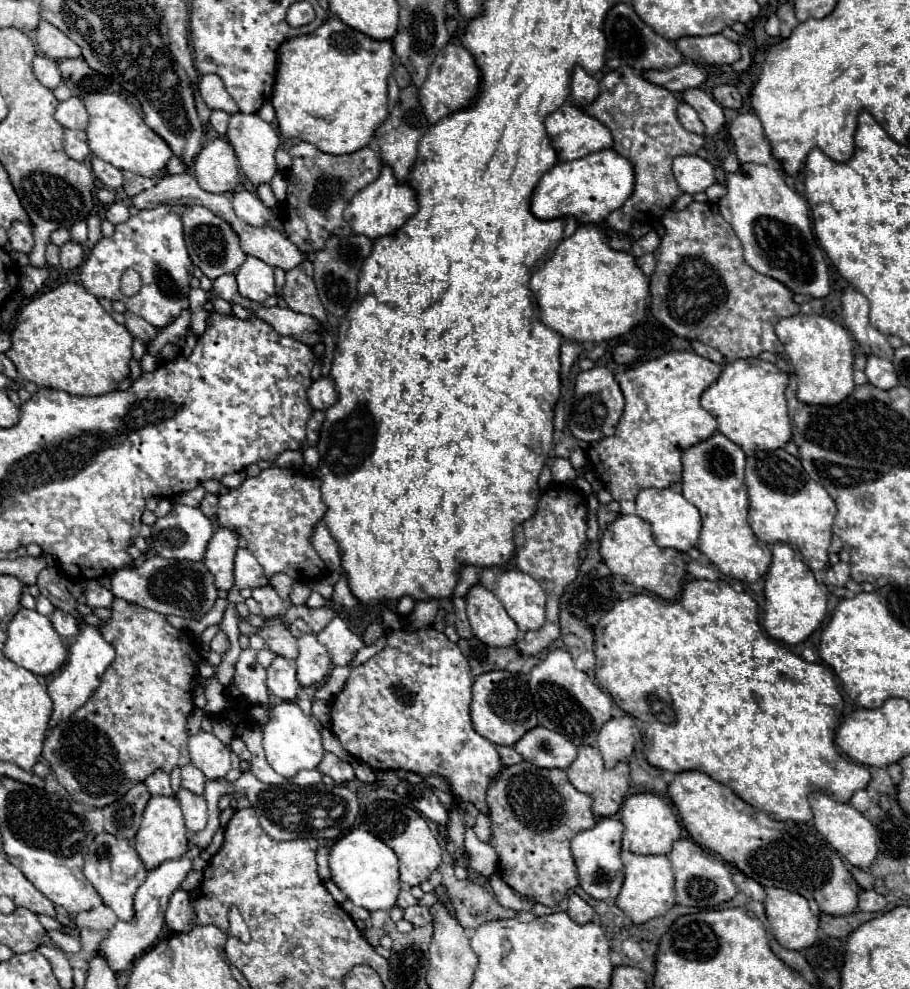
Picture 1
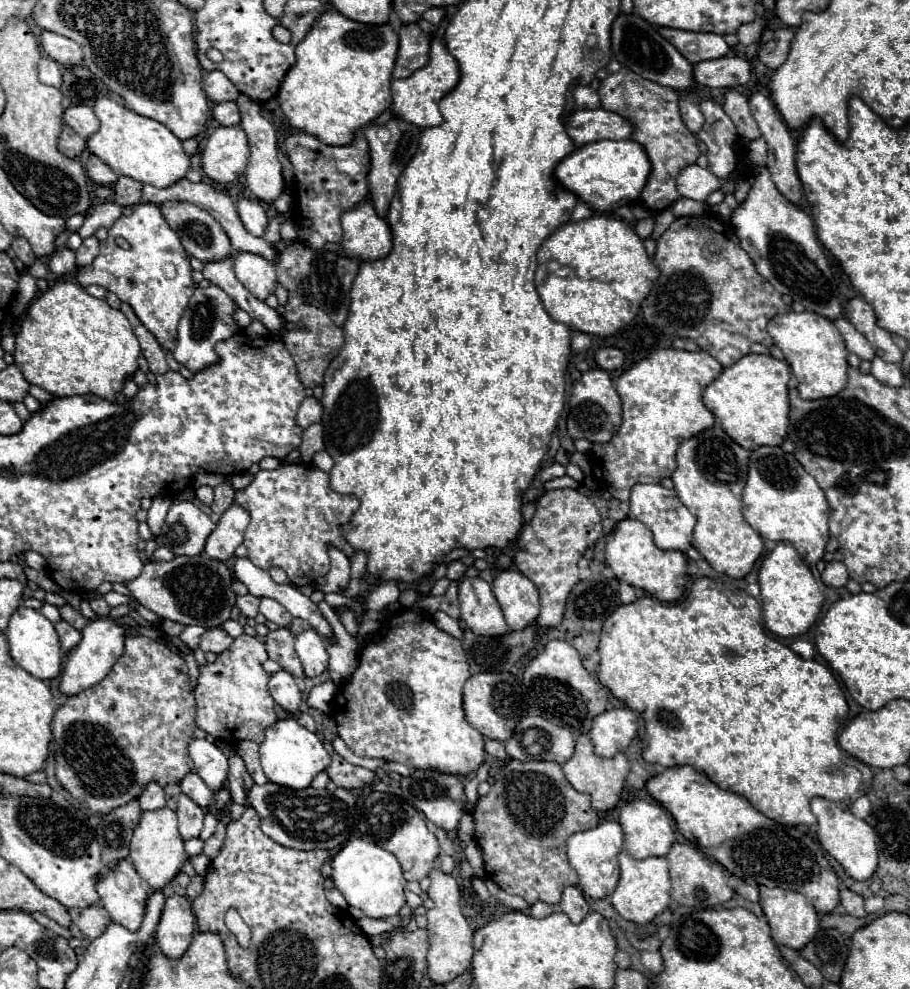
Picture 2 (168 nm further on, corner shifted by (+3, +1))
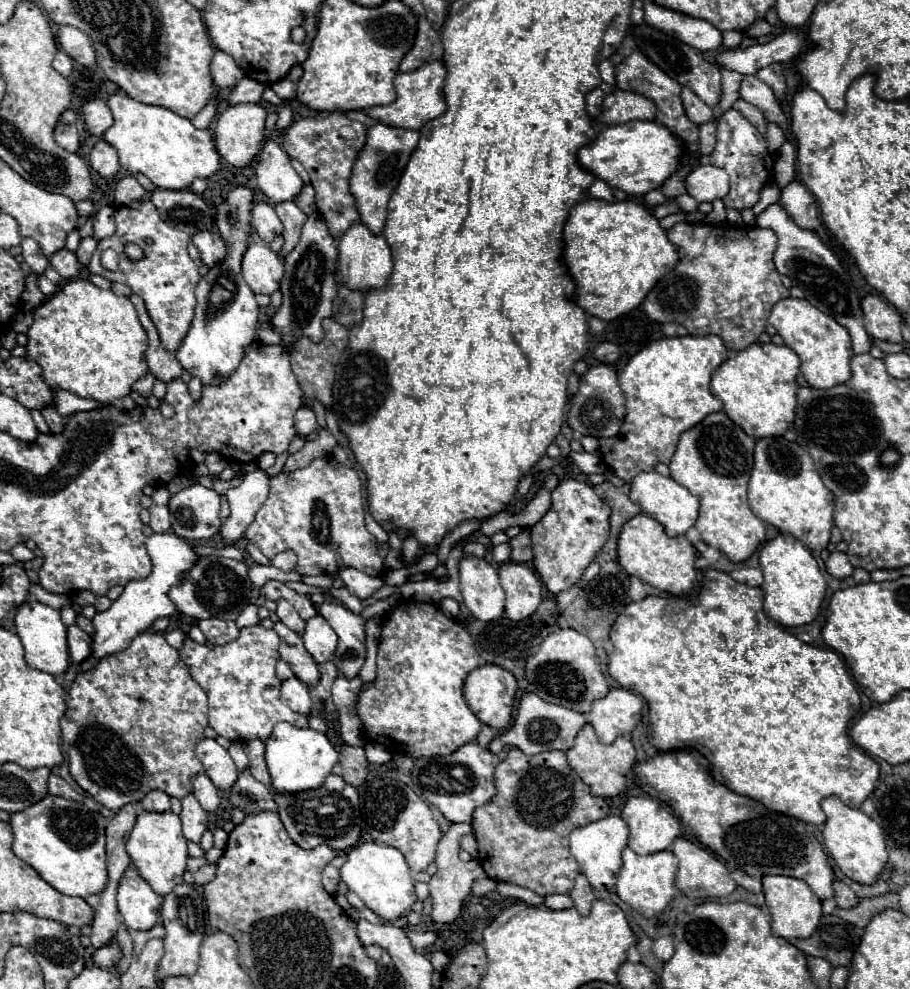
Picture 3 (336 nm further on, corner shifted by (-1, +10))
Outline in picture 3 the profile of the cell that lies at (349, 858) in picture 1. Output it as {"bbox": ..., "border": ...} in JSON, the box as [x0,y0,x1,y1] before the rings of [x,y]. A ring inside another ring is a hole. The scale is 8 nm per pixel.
{"bbox":[341,842,417,920],"border":[[[361,842],[347,850],[347,862],[341,866],[341,880],[353,890],[367,908],[371,908],[375,914],[395,920],[403,916],[411,904],[417,900],[413,890],[413,878],[411,870],[403,858],[403,854],[387,844],[381,842]]]}

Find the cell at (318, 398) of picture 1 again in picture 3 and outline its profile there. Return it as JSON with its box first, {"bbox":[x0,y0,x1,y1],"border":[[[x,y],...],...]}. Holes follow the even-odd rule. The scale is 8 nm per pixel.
{"bbox":[295,406,317,436],"border":[[[301,406],[295,414],[295,428],[297,428],[297,434],[305,436],[305,434],[311,434],[317,430],[317,418],[315,418],[315,412],[311,410],[311,406]]]}

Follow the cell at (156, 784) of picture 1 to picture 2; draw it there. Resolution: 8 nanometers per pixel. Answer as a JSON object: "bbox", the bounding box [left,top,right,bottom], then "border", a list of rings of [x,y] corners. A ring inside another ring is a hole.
{"bbox":[139,783,165,811],"border":[[[149,783],[139,797],[139,805],[143,811],[157,811],[165,807],[165,793],[163,787],[157,783]]]}

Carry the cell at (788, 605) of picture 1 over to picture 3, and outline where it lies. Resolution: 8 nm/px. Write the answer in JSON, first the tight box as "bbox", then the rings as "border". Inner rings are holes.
{"bbox":[759,534,827,628],"border":[[[779,534],[775,540],[769,540],[763,544],[759,552],[759,562],[765,578],[761,590],[765,592],[767,616],[787,628],[813,622],[819,614],[825,590],[827,590],[827,582],[813,554],[795,536]]]}

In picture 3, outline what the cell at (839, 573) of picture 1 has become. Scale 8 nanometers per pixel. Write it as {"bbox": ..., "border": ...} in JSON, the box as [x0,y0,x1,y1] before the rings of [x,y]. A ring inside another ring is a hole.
{"bbox":[825,552,855,578],"border":[[[831,552],[829,560],[825,562],[825,568],[827,568],[827,572],[829,572],[833,578],[847,578],[847,576],[851,576],[853,570],[855,570],[855,568],[851,566],[847,554],[843,554],[843,552]]]}

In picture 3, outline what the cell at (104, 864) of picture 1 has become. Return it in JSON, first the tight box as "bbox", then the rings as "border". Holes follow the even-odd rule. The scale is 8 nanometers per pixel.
{"bbox":[117,866,163,930],"border":[[[129,866],[117,890],[117,906],[125,926],[131,930],[147,930],[155,926],[159,922],[161,904],[163,898],[153,892],[135,866]]]}

